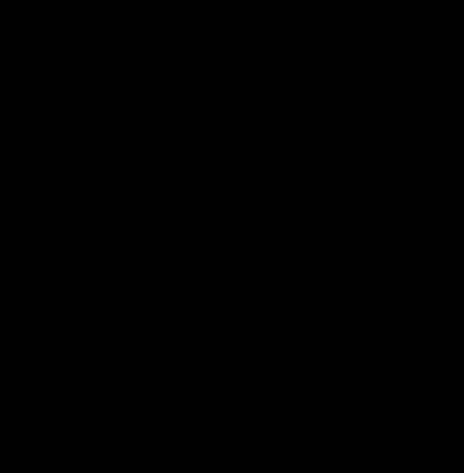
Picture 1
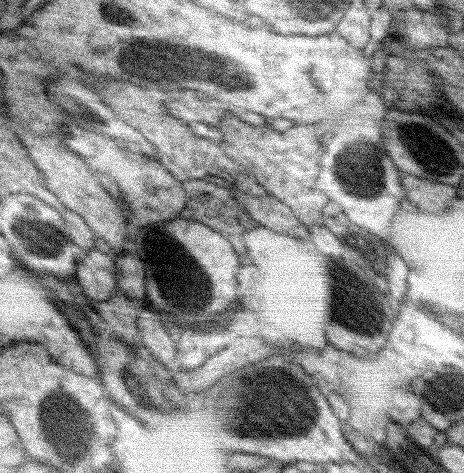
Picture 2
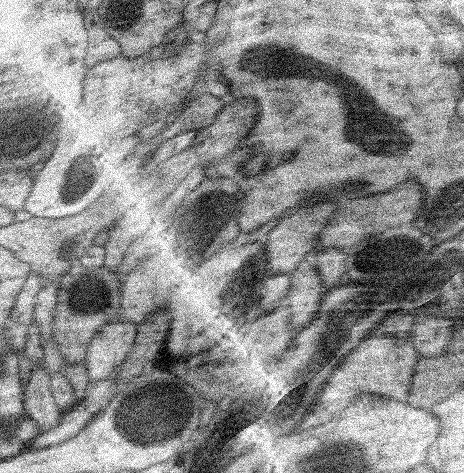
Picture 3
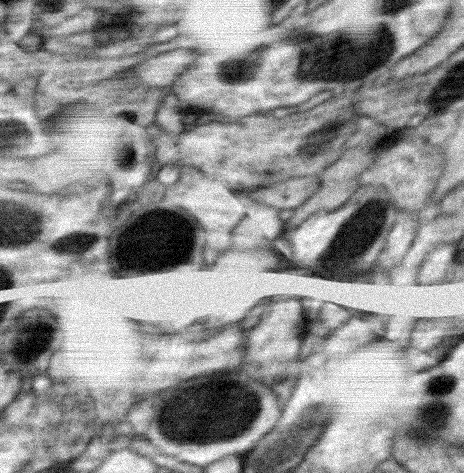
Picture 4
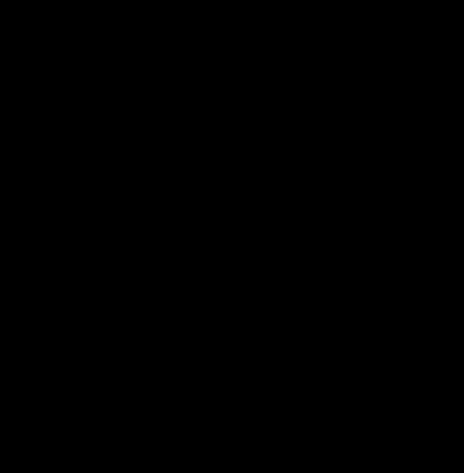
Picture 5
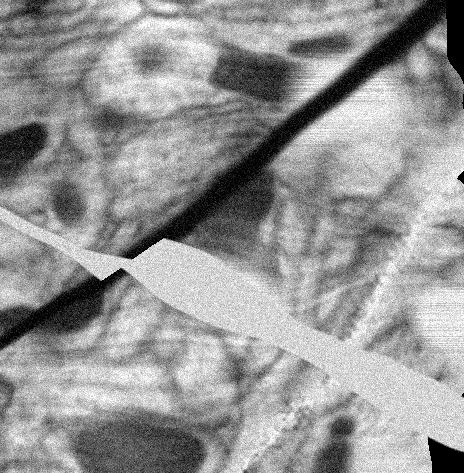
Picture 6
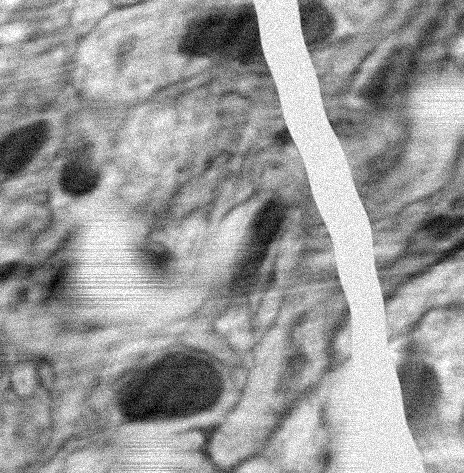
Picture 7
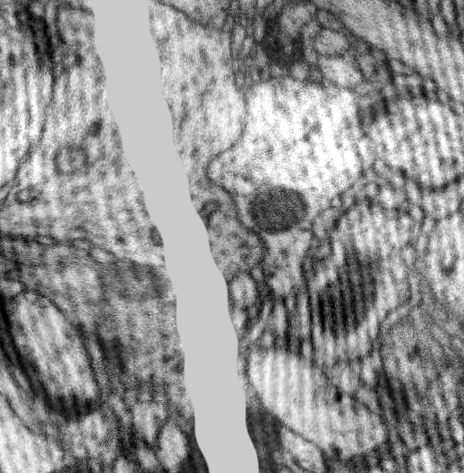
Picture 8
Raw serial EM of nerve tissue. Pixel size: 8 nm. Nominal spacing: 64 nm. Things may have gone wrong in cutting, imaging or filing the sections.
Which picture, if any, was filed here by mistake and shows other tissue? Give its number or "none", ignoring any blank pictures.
8

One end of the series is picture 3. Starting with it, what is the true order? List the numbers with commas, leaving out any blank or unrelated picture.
3, 2, 7, 6, 4

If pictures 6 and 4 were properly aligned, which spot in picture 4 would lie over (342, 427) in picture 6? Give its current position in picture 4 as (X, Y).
(440, 386)

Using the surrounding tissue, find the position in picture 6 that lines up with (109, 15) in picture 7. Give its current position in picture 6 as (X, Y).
(141, 19)

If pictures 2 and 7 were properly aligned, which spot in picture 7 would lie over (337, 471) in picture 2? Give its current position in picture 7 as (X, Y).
(96, 458)

